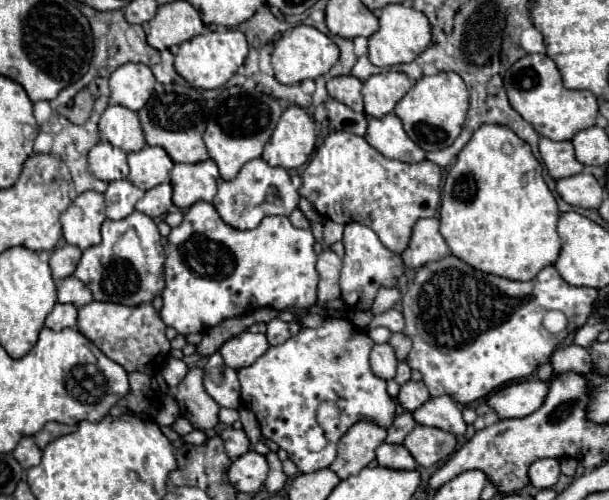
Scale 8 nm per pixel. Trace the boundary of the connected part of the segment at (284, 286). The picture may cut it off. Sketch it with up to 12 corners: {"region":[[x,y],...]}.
{"region":[[198,201],[168,235],[180,335],[318,301],[310,229],[234,229]]}

